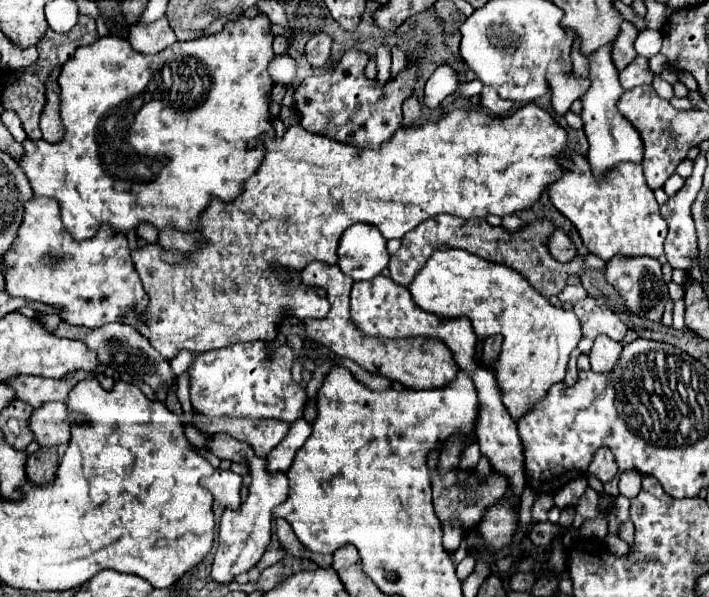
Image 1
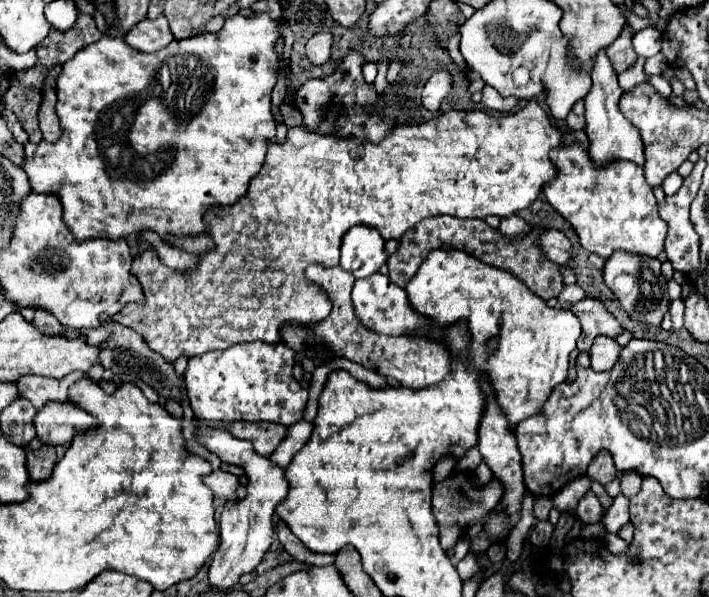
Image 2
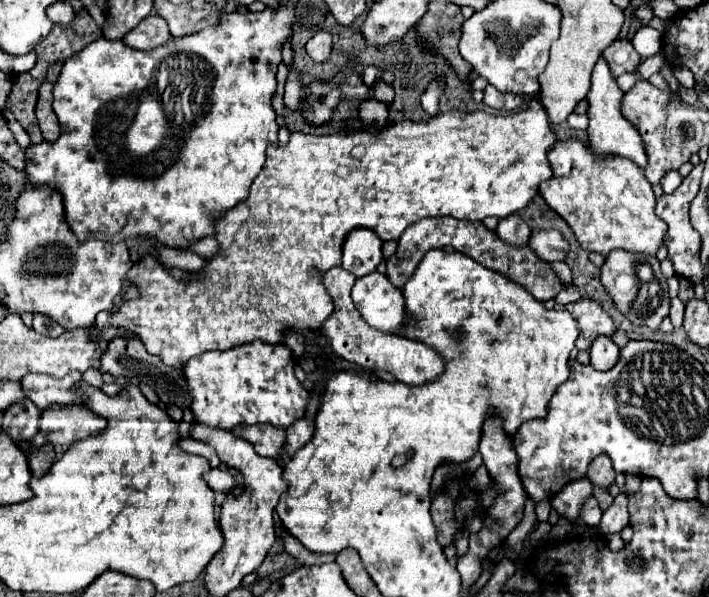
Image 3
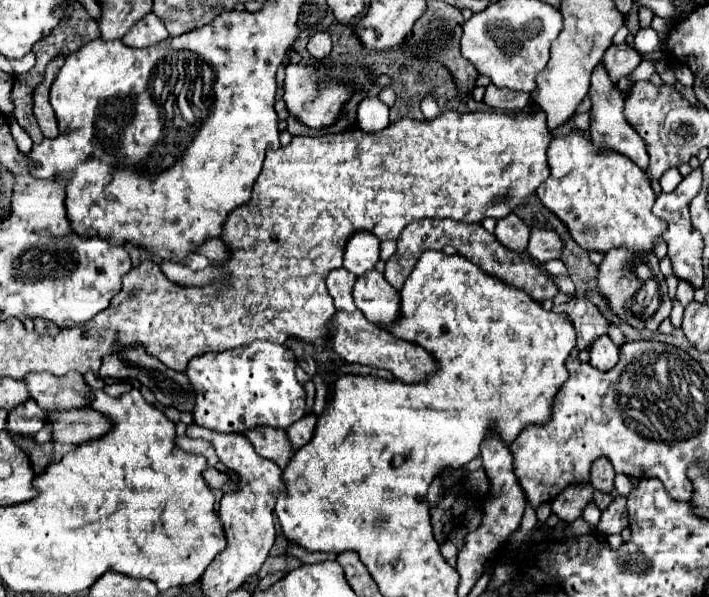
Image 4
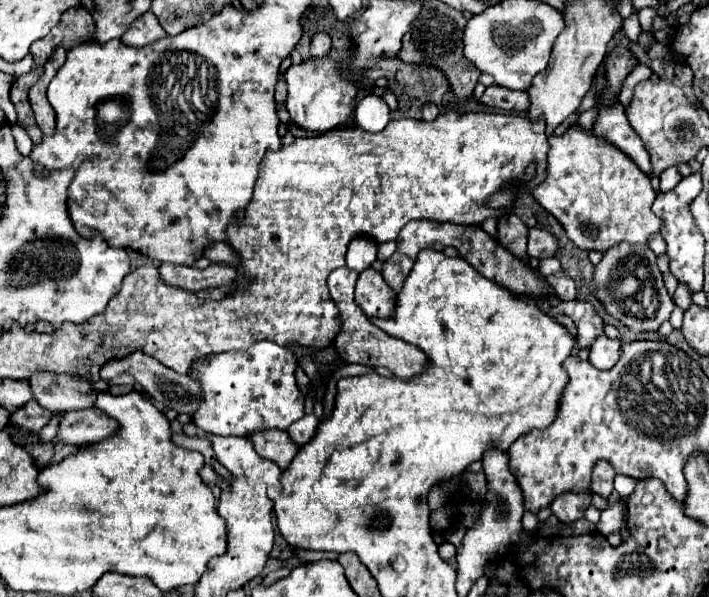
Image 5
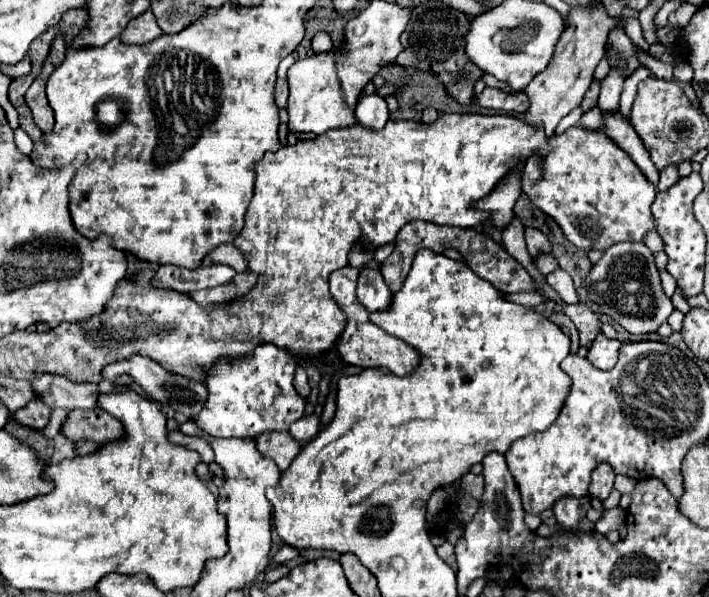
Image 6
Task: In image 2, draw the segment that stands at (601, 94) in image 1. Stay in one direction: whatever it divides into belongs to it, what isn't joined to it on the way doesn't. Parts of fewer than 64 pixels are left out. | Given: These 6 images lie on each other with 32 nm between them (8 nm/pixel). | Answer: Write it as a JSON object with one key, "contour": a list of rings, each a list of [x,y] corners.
{"contour":[[[602,50],[596,56],[594,68],[592,68],[592,88],[584,98],[586,104],[586,118],[588,118],[588,138],[590,138],[590,156],[596,164],[608,164],[612,160],[629,160],[638,162],[638,166],[644,166],[644,146],[640,140],[640,134],[636,128],[622,116],[618,108],[618,100],[622,96],[622,88],[618,86],[618,76],[612,70],[612,64]]]}

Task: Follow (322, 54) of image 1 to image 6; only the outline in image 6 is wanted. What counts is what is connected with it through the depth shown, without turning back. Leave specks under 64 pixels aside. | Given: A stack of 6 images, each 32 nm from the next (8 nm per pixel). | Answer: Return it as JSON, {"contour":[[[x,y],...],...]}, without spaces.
{"contour":[[[318,32],[314,38],[312,38],[312,50],[316,54],[320,52],[328,52],[332,48],[332,40],[330,40],[330,34],[328,32]]]}

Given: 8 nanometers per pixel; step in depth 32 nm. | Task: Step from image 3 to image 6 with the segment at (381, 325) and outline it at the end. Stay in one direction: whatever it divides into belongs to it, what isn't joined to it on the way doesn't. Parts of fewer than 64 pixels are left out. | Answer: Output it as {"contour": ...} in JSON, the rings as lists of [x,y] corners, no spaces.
{"contour":[[[364,268],[358,280],[358,300],[364,304],[368,312],[378,312],[388,308],[392,300],[392,292],[388,290],[382,274],[378,270]]]}

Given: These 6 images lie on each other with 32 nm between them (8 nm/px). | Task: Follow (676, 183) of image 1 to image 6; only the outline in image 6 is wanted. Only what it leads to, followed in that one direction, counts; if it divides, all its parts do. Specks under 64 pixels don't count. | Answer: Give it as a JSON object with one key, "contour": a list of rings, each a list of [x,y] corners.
{"contour":[[[674,164],[664,166],[664,168],[660,170],[660,182],[658,182],[658,190],[668,190],[668,188],[672,188],[672,186],[674,186],[678,180],[680,180],[680,176],[678,176],[678,168],[676,168]]]}

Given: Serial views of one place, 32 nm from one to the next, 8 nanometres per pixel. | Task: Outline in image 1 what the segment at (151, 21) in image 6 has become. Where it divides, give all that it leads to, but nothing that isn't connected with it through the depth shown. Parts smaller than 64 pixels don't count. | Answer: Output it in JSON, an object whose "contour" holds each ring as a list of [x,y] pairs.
{"contour":[[[160,18],[152,24],[134,24],[126,38],[130,46],[140,54],[158,54],[176,42],[176,36],[166,18]]]}

